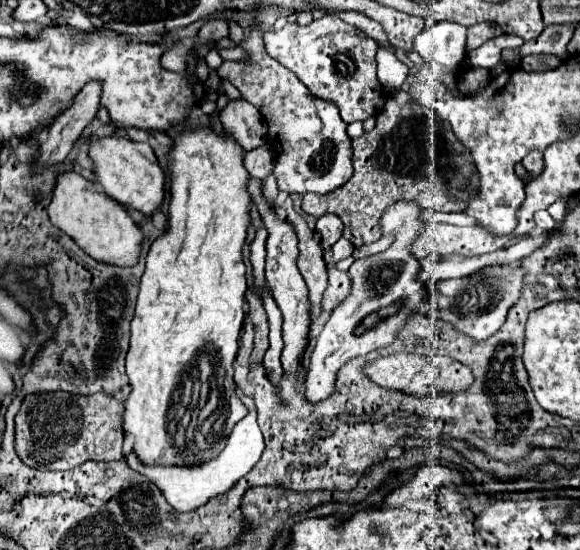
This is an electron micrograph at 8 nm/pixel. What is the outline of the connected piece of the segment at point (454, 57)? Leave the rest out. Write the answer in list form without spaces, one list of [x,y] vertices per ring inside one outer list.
[[[437,21],[415,37],[413,49],[427,61],[429,67],[453,69],[465,57],[465,39],[467,27],[461,27],[461,23]]]

